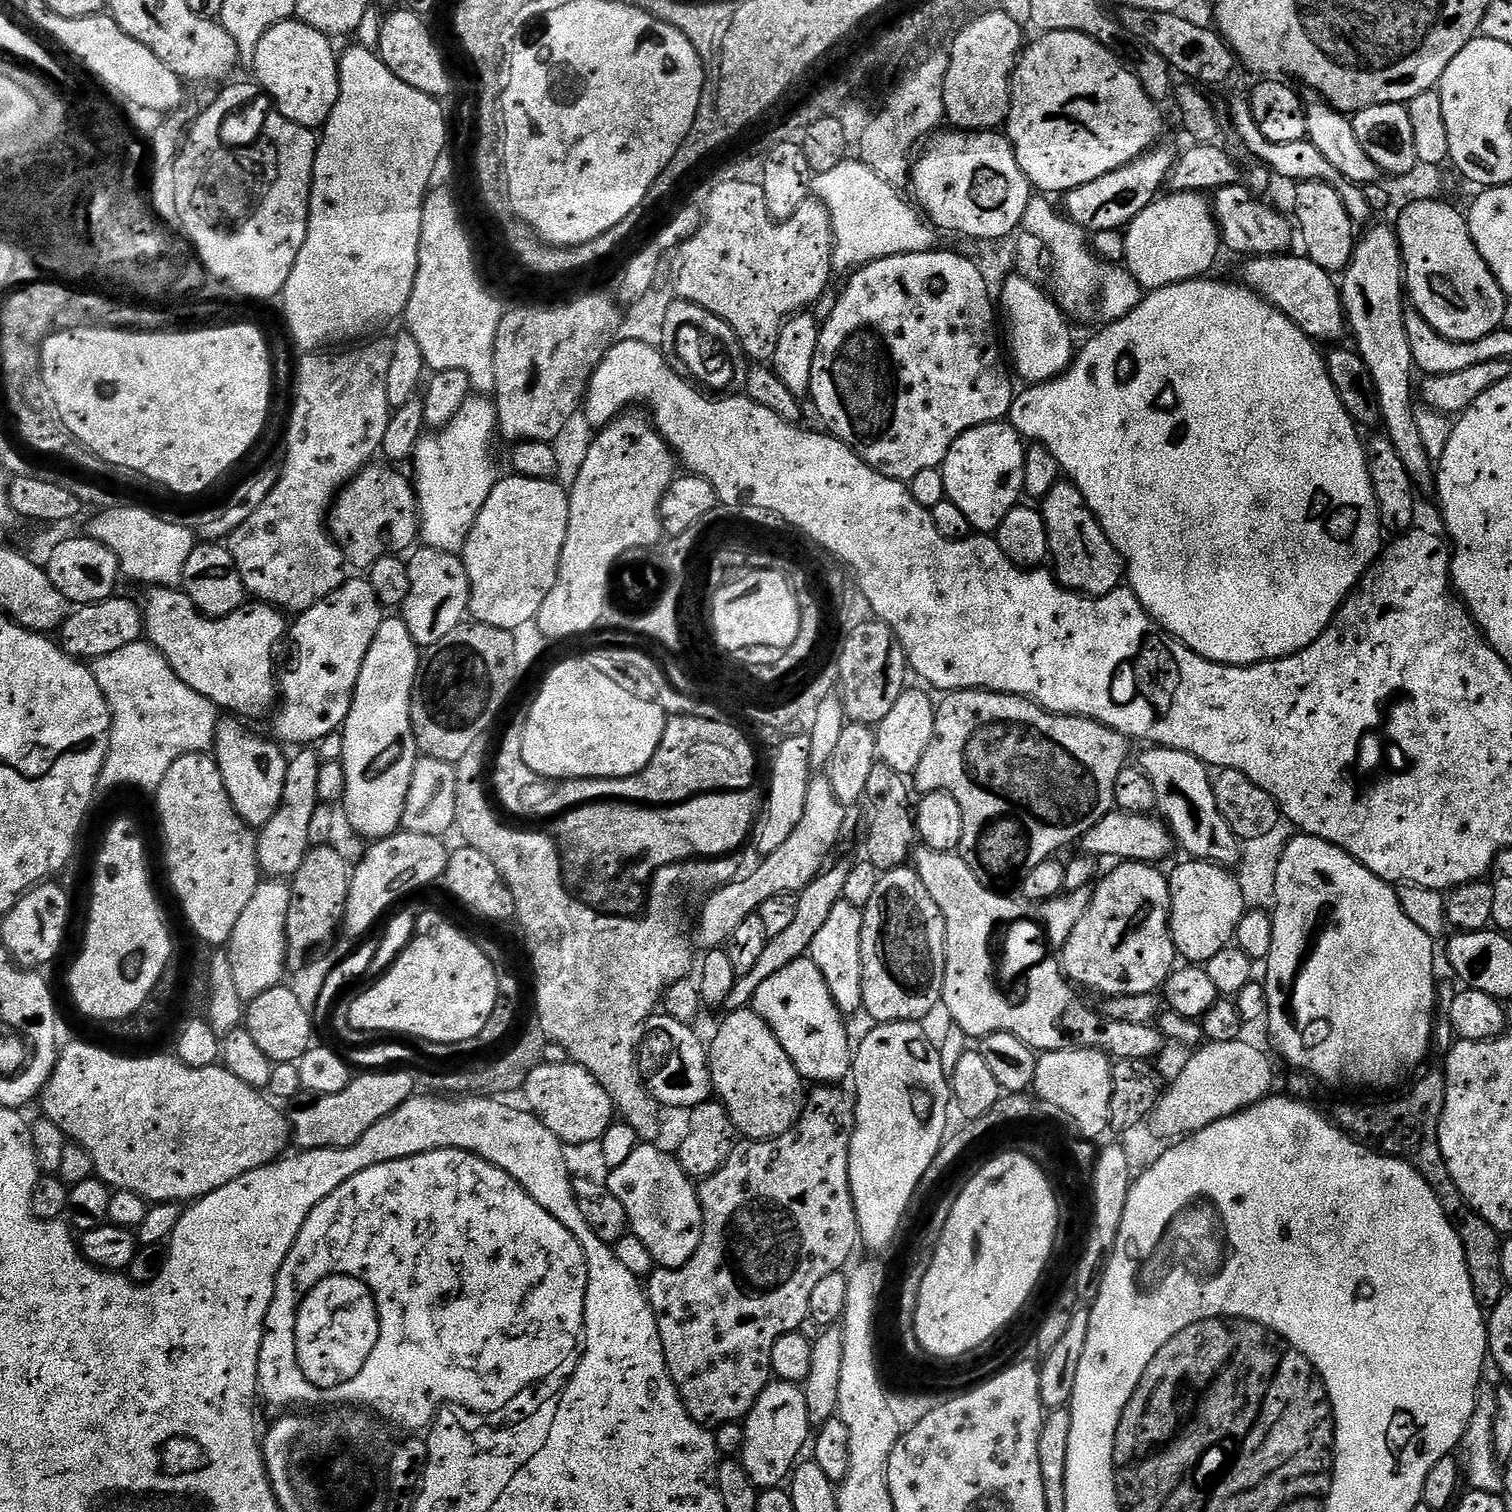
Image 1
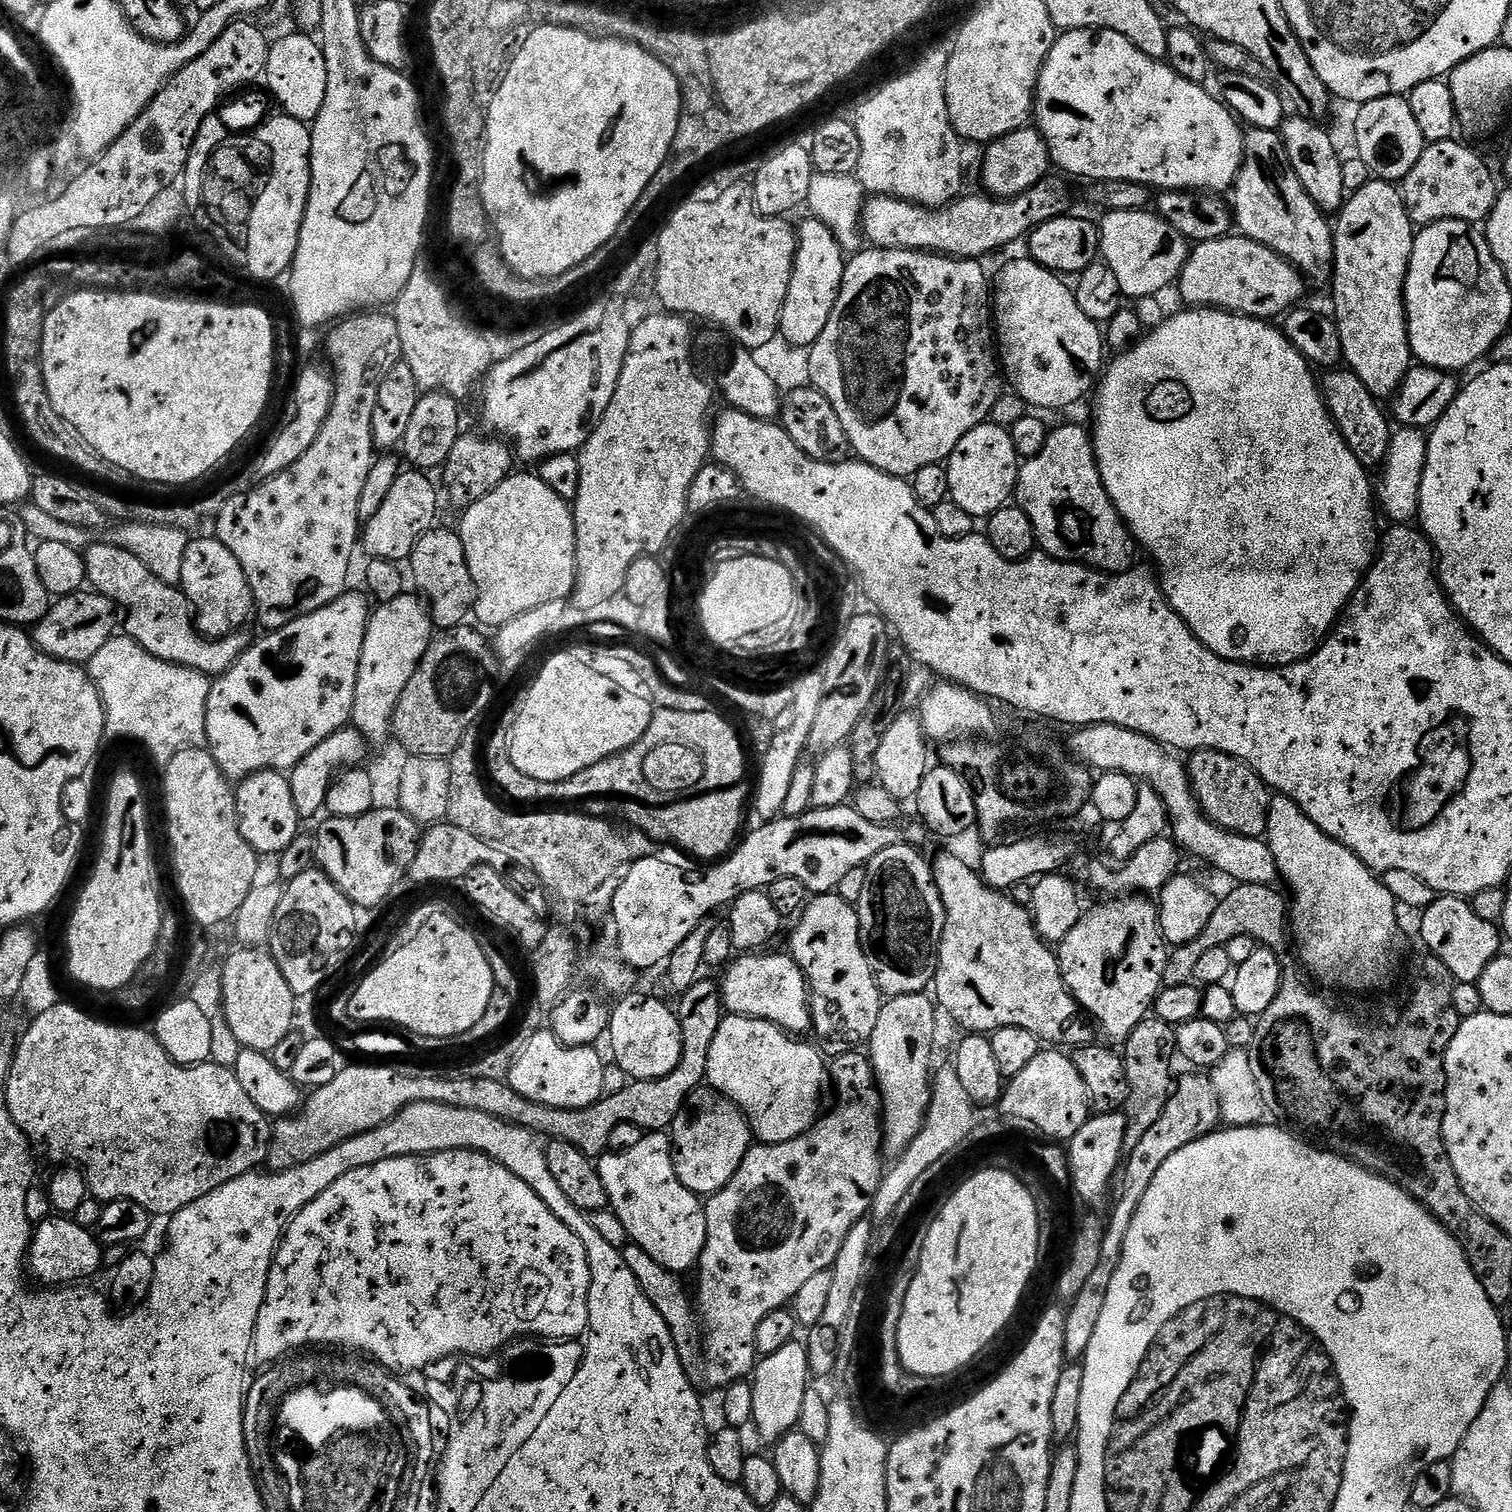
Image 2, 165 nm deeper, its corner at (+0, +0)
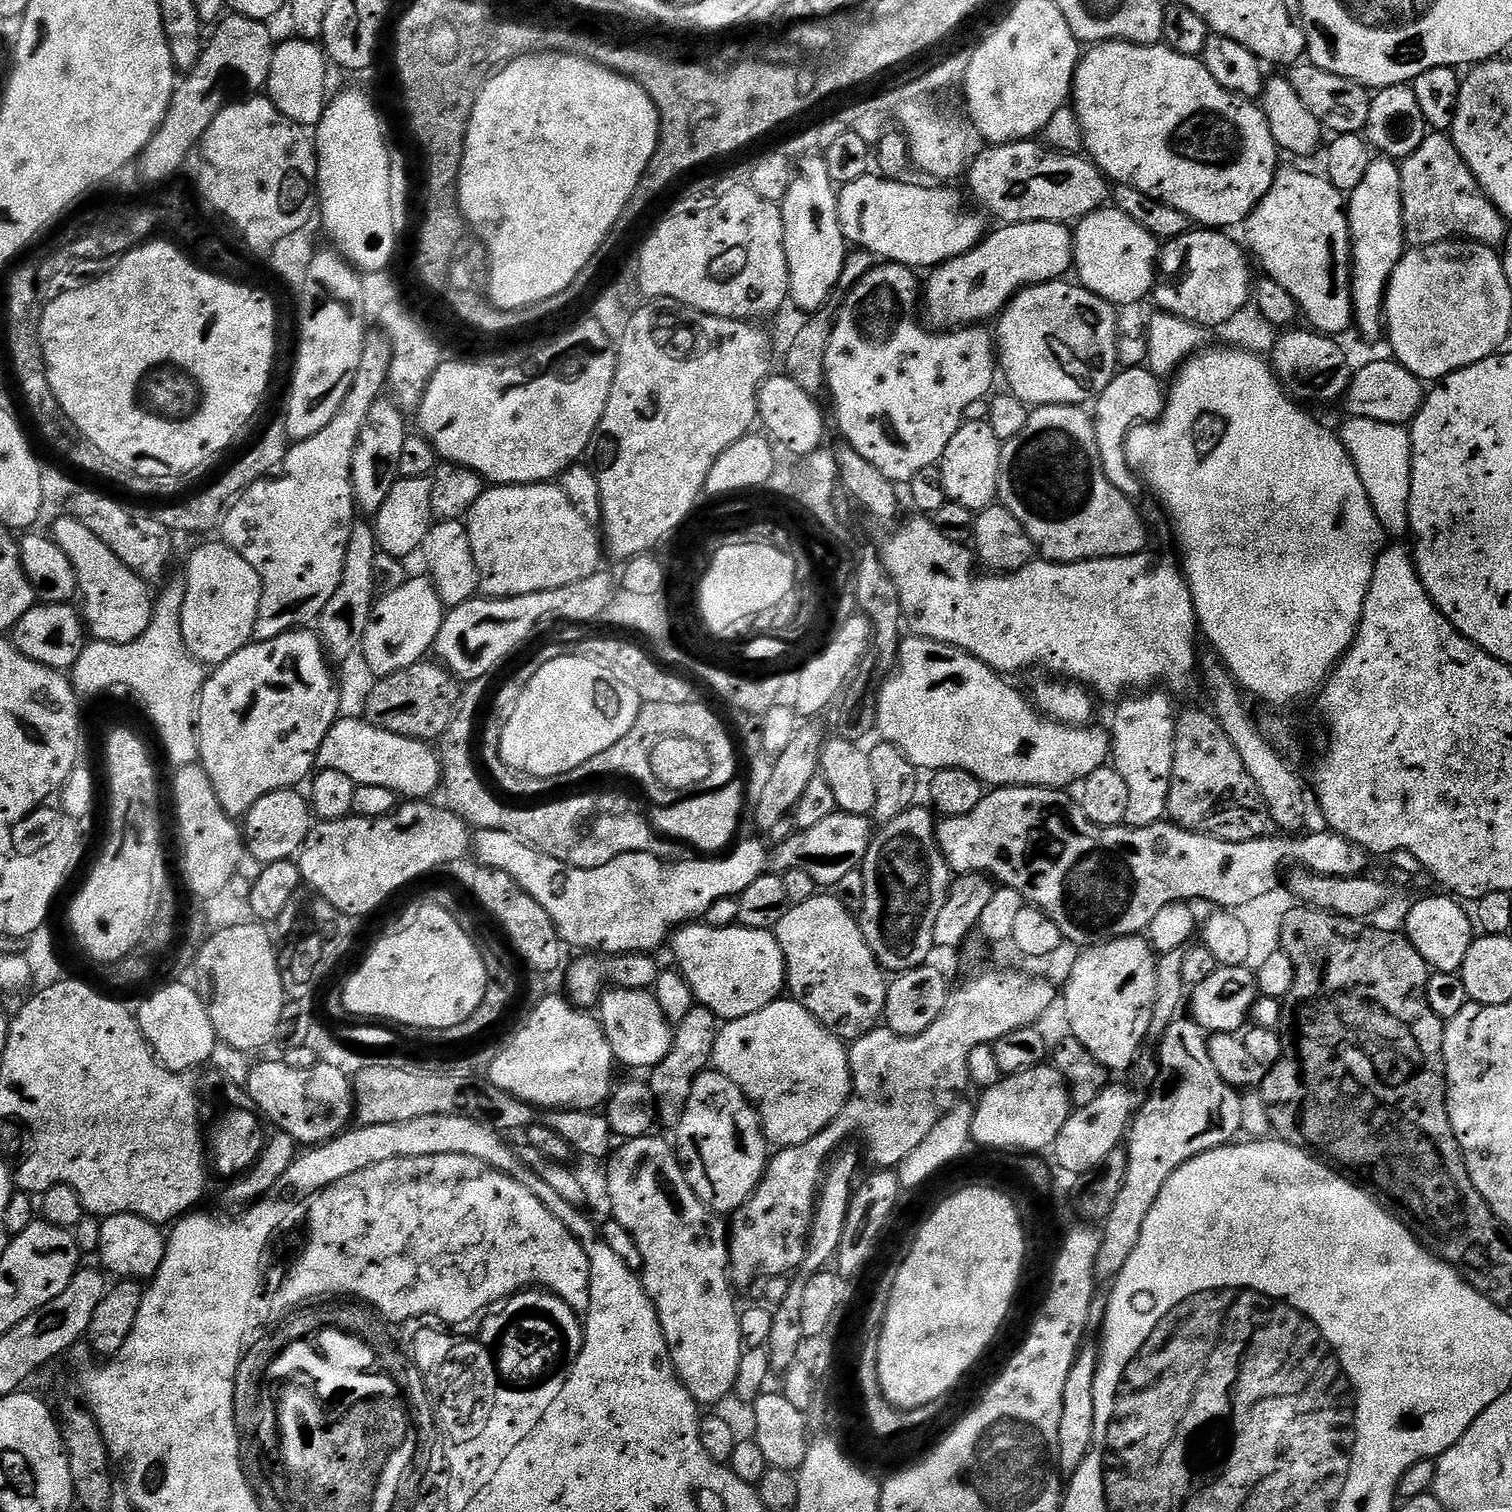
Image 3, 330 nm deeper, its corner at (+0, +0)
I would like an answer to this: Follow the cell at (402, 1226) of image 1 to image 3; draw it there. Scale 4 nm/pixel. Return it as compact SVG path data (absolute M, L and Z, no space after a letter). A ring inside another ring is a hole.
M446 1154L445 1156L403 1156L390 1162L378 1162L366 1170L358 1170L338 1182L334 1182L323 1192L312 1197L308 1208L308 1241L296 1260L296 1265L288 1272L288 1277L280 1284L276 1292L276 1308L280 1314L287 1314L297 1308L323 1301L325 1298L351 1298L369 1308L375 1309L388 1322L412 1322L416 1312L437 1312L448 1320L463 1320L471 1316L480 1305L491 1309L489 1300L499 1305L501 1300L515 1297L517 1294L531 1289L531 1284L545 1284L547 1291L562 1298L577 1314L587 1313L590 1306L590 1262L586 1258L586 1250L580 1245L576 1235L526 1186L522 1186L513 1176L507 1176L497 1168L492 1168L478 1158L470 1158L462 1154Z

